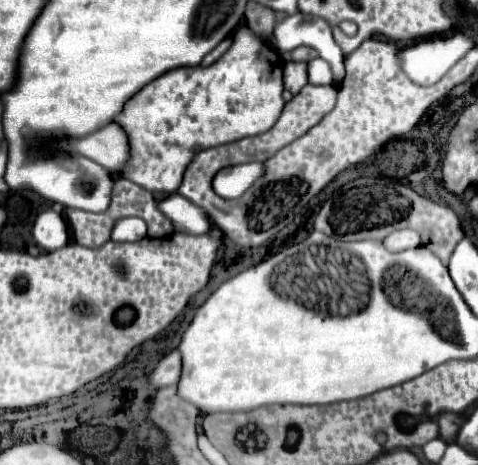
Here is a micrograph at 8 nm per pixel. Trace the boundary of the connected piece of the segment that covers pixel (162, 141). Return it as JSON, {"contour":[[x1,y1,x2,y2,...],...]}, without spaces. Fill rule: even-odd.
{"contour":[[240,27,234,35,232,47,210,67,174,69,148,83,140,93,126,101,122,113,114,121,124,129,130,145,130,159,120,169,120,177,150,189,152,193,174,193,184,177,184,171,198,151,226,145,242,137,254,137,268,131,282,113,282,83,284,59,276,47,258,39,248,27]]}

